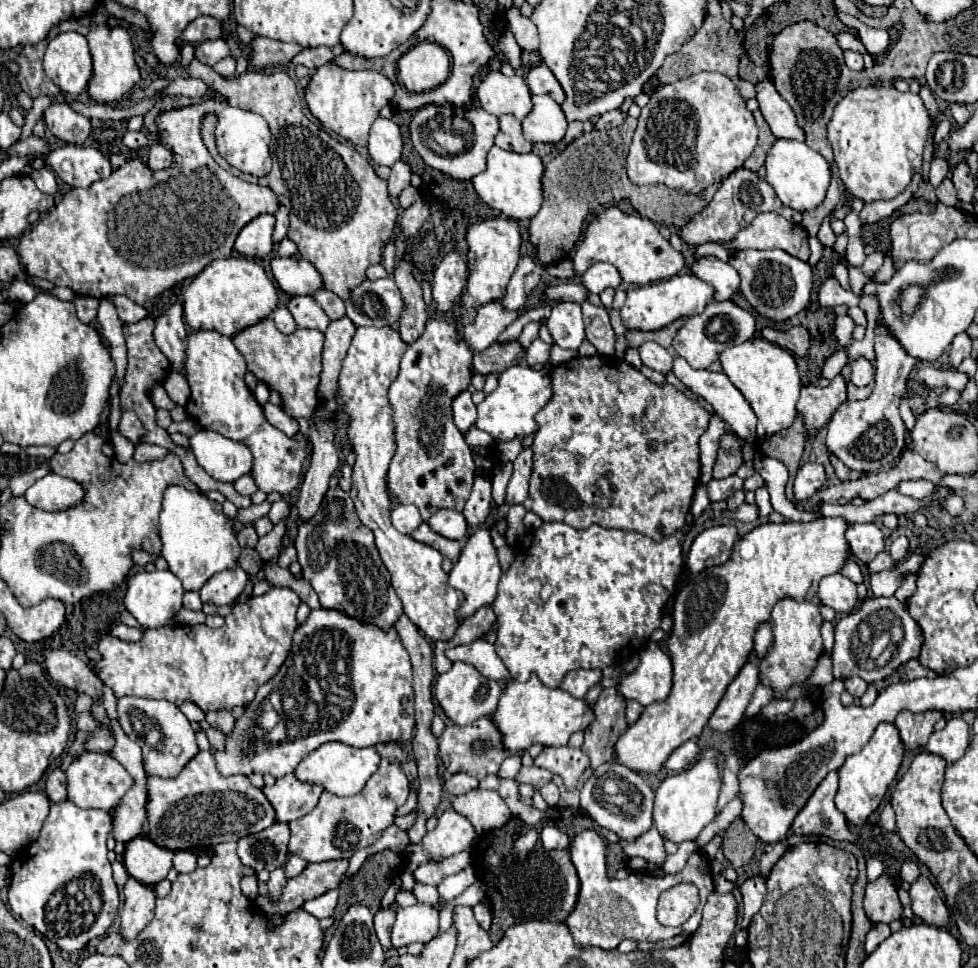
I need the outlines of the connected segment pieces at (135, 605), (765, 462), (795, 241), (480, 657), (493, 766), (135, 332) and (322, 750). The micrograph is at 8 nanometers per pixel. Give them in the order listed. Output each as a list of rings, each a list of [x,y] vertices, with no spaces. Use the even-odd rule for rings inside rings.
[[[142,570],[128,578],[124,606],[142,628],[162,628],[182,608],[182,596],[184,596],[182,582],[170,570],[154,570],[154,572]]]
[[[756,454],[754,456],[754,470],[764,478],[764,484],[768,488],[768,492],[770,492],[772,508],[776,512],[780,512],[788,520],[796,520],[796,522],[810,522],[810,520],[818,518],[818,514],[798,512],[794,508],[794,504],[786,500],[784,486],[786,486],[786,480],[788,480],[788,470],[786,470],[786,466],[782,462]]]
[[[762,212],[754,218],[750,228],[744,228],[738,232],[738,236],[732,242],[722,244],[724,248],[756,248],[756,250],[774,250],[780,248],[804,262],[808,262],[810,248],[808,248],[808,234],[788,222],[784,216],[774,212]]]
[[[476,640],[468,646],[458,646],[458,648],[448,648],[446,656],[452,662],[466,662],[466,664],[474,664],[474,668],[486,676],[492,678],[500,684],[506,684],[510,680],[510,672],[508,668],[502,664],[502,660],[498,660],[498,654],[494,652],[494,646],[484,642],[484,640]]]
[[[478,718],[470,726],[458,726],[458,724],[448,724],[444,732],[440,734],[440,758],[442,764],[448,772],[464,772],[468,776],[474,776],[478,780],[496,774],[502,760],[506,756],[512,756],[512,752],[506,752],[502,742],[500,742],[500,732],[492,724],[490,718]]]
[[[146,316],[134,324],[124,324],[124,338],[126,338],[126,348],[128,348],[128,368],[126,368],[124,382],[120,386],[120,408],[134,410],[136,416],[142,420],[142,424],[160,428],[154,420],[156,408],[148,394],[166,380],[172,366],[170,366],[170,360],[154,344],[152,332],[154,332],[154,318],[150,318],[150,316]]]
[[[328,742],[310,752],[306,758],[302,758],[302,762],[294,770],[294,776],[306,784],[318,784],[330,794],[354,796],[364,788],[364,784],[376,772],[376,768],[378,768],[378,752],[374,752],[372,746],[352,748],[342,742]]]

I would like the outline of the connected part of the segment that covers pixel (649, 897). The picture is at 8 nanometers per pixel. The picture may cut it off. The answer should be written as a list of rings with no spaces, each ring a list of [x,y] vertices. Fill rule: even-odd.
[[[584,830],[572,838],[572,844],[568,848],[570,860],[578,872],[580,878],[580,892],[578,892],[578,902],[574,910],[570,912],[566,924],[574,934],[574,942],[578,946],[600,946],[604,950],[614,950],[624,938],[632,940],[668,940],[680,932],[692,934],[702,918],[702,908],[710,892],[714,892],[714,880],[712,872],[708,866],[708,860],[702,852],[694,852],[684,870],[676,874],[666,874],[666,876],[652,876],[646,872],[634,872],[628,874],[624,880],[608,880],[606,878],[606,858],[604,858],[604,840],[598,832],[594,830]],[[682,880],[690,880],[698,886],[700,890],[700,906],[696,908],[696,914],[690,916],[688,922],[684,922],[678,928],[668,928],[662,926],[656,920],[656,902],[660,892],[666,888],[672,888],[674,884],[680,884]]]

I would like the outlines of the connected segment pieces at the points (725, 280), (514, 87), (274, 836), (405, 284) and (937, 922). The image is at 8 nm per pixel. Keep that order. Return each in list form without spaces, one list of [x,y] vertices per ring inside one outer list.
[[[710,256],[694,258],[690,270],[696,278],[704,280],[714,288],[714,302],[730,300],[730,296],[740,288],[738,272],[730,264],[720,262],[718,258],[710,258]]]
[[[490,70],[476,90],[482,108],[494,116],[514,114],[522,120],[530,108],[530,90],[522,76],[504,76],[500,70]]]
[[[272,824],[270,828],[238,840],[238,856],[244,866],[256,874],[260,870],[282,868],[288,858],[290,830],[286,824]]]
[[[402,260],[398,264],[398,268],[394,272],[394,282],[402,294],[402,300],[404,300],[398,332],[406,344],[412,344],[424,332],[424,326],[428,322],[426,306],[422,300],[422,288],[414,280],[414,276],[410,272],[410,264],[406,260]]]
[[[920,876],[912,884],[910,898],[912,898],[912,910],[914,910],[914,914],[918,918],[922,918],[924,924],[936,926],[936,928],[948,926],[950,912],[948,912],[944,900],[940,898],[938,890],[934,888],[934,884],[928,878]]]

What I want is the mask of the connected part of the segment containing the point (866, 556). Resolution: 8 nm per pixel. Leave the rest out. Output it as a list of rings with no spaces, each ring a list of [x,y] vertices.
[[[850,524],[846,538],[854,558],[862,564],[872,562],[884,552],[884,534],[876,524]]]

